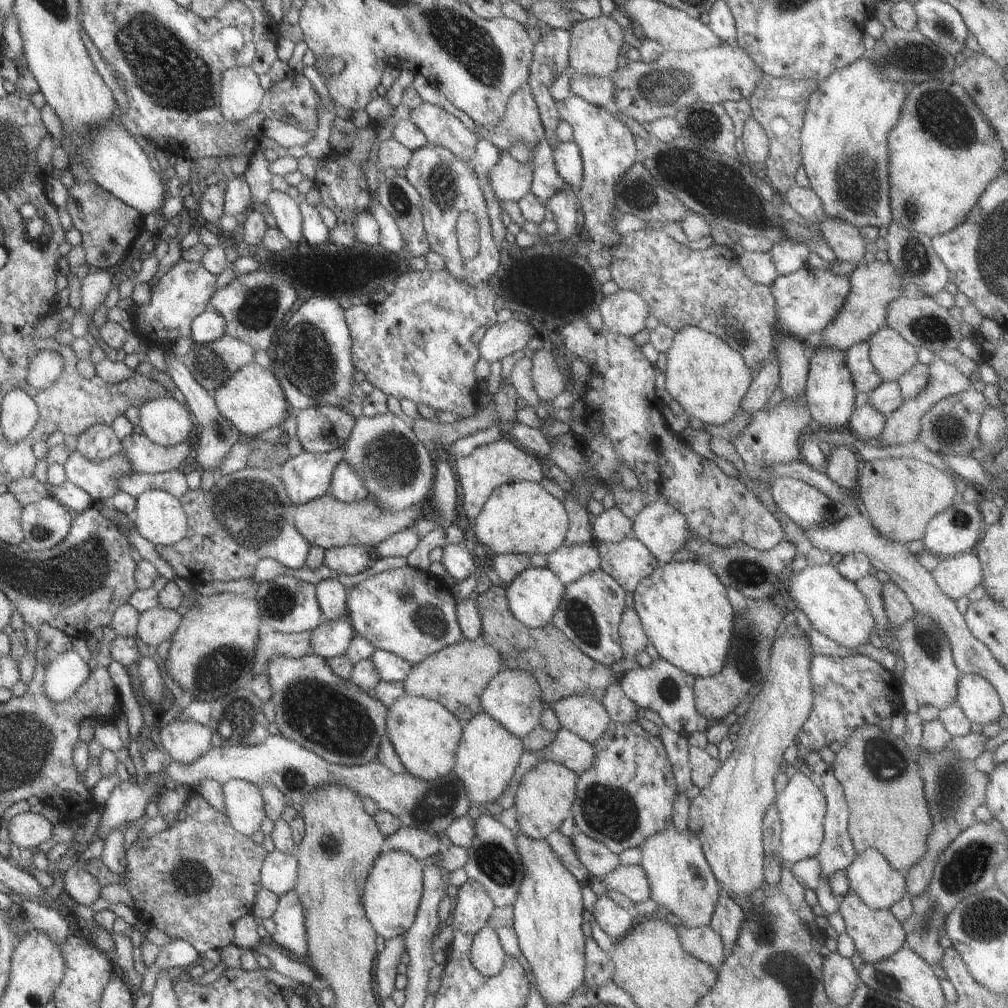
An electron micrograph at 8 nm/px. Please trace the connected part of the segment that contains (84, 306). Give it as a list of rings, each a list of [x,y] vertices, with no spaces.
[[[90,270],[80,279],[79,296],[80,305],[75,311],[74,317],[69,322],[71,334],[86,334],[88,332],[88,320],[93,311],[103,302],[107,291],[111,288],[111,270]]]

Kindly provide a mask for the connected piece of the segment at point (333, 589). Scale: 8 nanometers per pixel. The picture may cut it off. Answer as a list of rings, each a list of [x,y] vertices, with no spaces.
[[[339,579],[321,580],[315,585],[315,596],[323,618],[337,620],[345,617],[347,588]]]

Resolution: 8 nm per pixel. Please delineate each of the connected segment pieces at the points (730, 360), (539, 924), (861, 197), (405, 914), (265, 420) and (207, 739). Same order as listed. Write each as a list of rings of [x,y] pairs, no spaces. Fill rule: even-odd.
[[[683,327],[674,333],[665,354],[665,390],[684,410],[685,417],[720,425],[740,410],[740,400],[750,387],[754,372],[719,337],[697,327]]]
[[[521,831],[514,833],[514,843],[520,856],[524,870],[522,881],[516,892],[515,900],[510,904],[512,908],[512,924],[516,941],[531,968],[533,984],[545,1005],[562,1005],[568,996],[584,980],[584,940],[581,925],[583,905],[581,903],[581,888],[583,885],[556,859],[546,840],[526,837]]]
[[[859,57],[820,80],[809,95],[800,130],[800,159],[809,188],[821,199],[826,217],[839,217],[854,227],[880,228],[890,223],[888,197],[887,133],[895,126],[907,92],[915,84],[886,79],[882,66],[873,59]]]
[[[383,851],[375,857],[360,896],[365,916],[375,934],[390,939],[409,928],[422,893],[423,865],[424,861],[403,851]]]
[[[254,361],[238,368],[223,384],[212,390],[211,396],[219,414],[245,436],[257,436],[259,432],[278,427],[290,411],[275,375]]]
[[[175,720],[159,731],[159,744],[173,763],[196,761],[212,746],[212,730],[208,725]]]

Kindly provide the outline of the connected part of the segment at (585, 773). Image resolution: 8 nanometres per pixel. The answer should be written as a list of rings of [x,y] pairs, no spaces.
[[[610,720],[603,734],[591,744],[596,753],[592,763],[576,775],[574,802],[569,812],[576,830],[604,844],[617,855],[622,850],[639,846],[656,832],[671,826],[671,803],[676,787],[661,739],[649,735],[636,722],[616,723]]]

